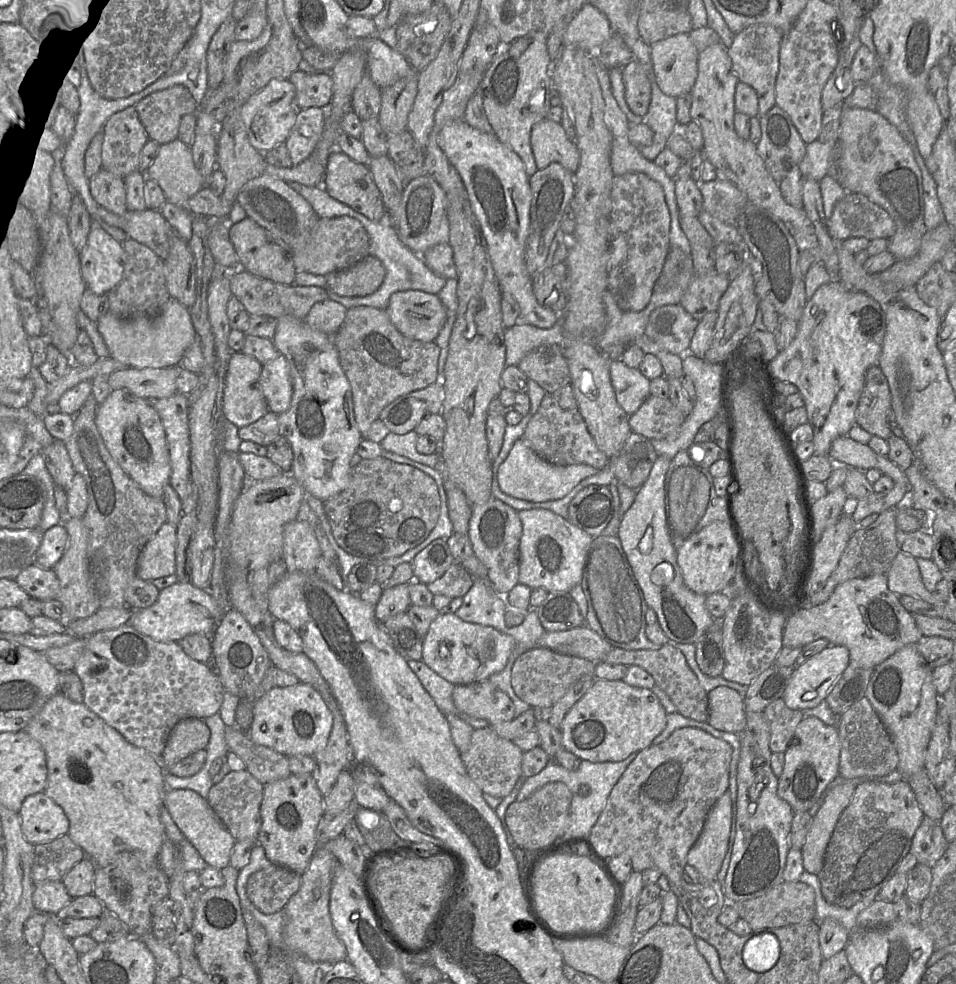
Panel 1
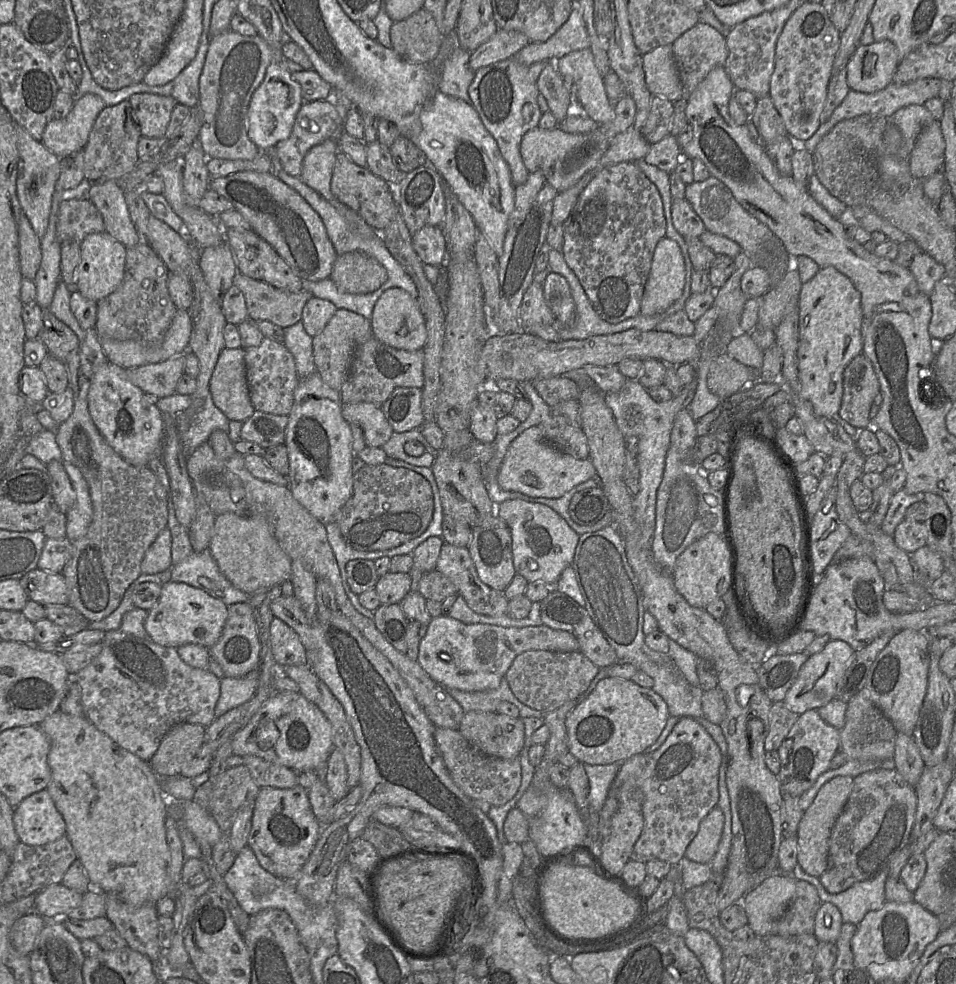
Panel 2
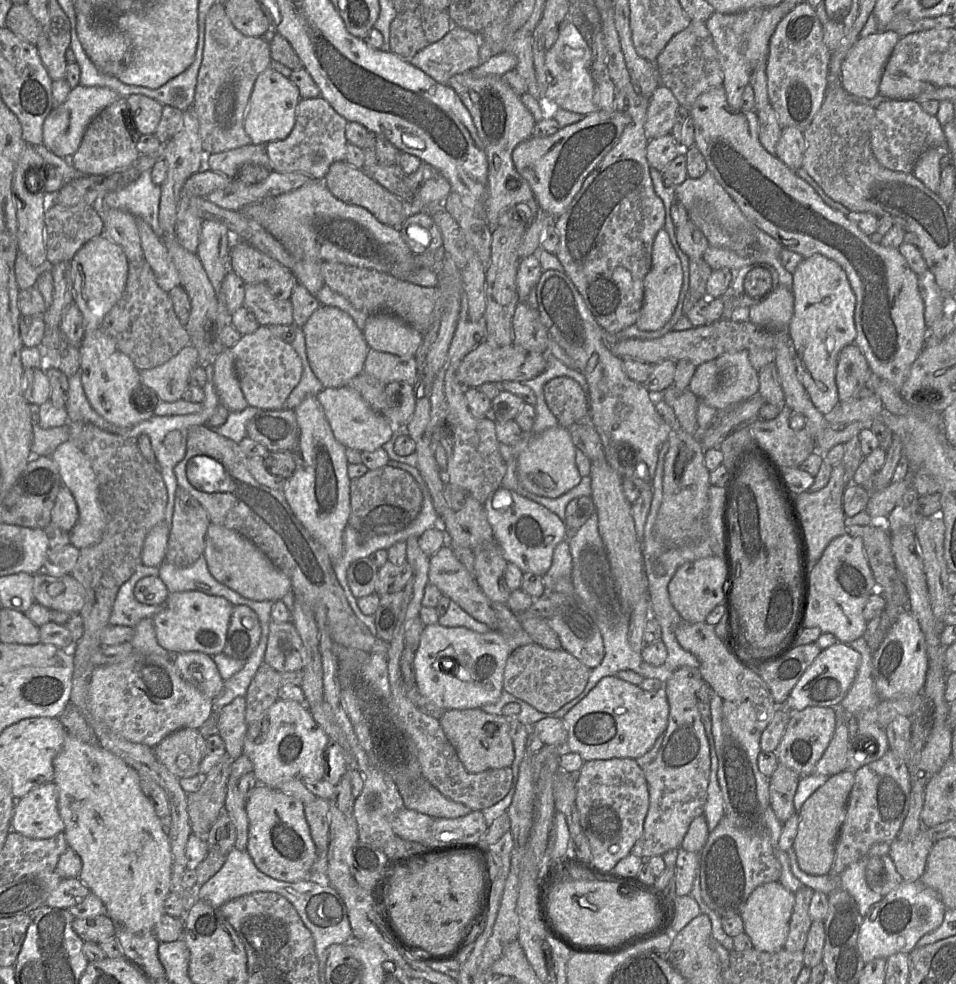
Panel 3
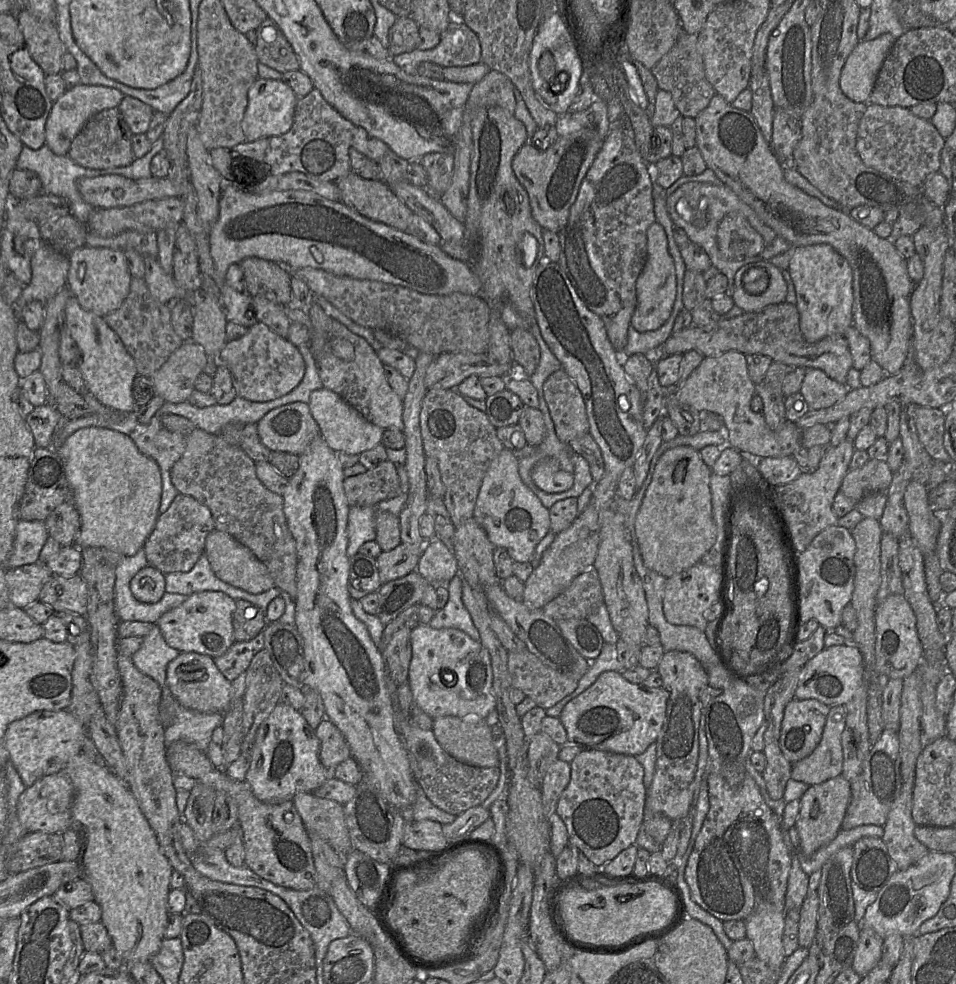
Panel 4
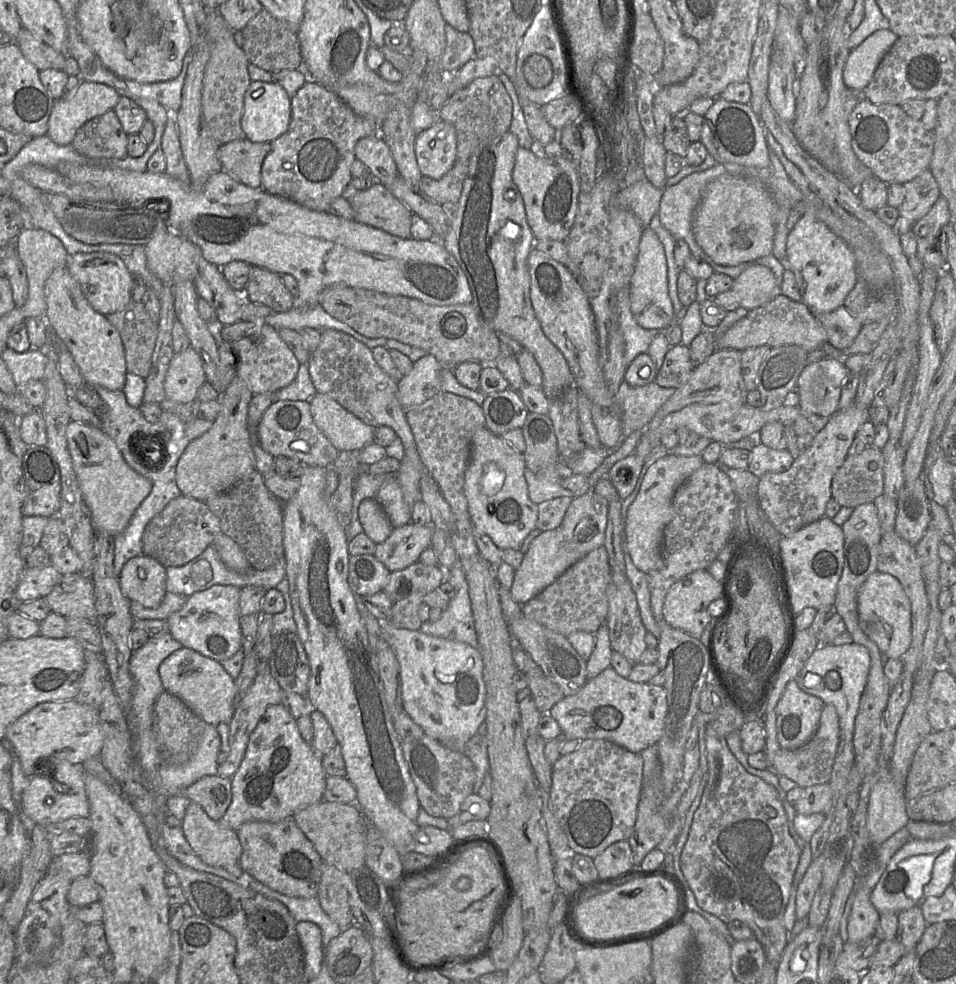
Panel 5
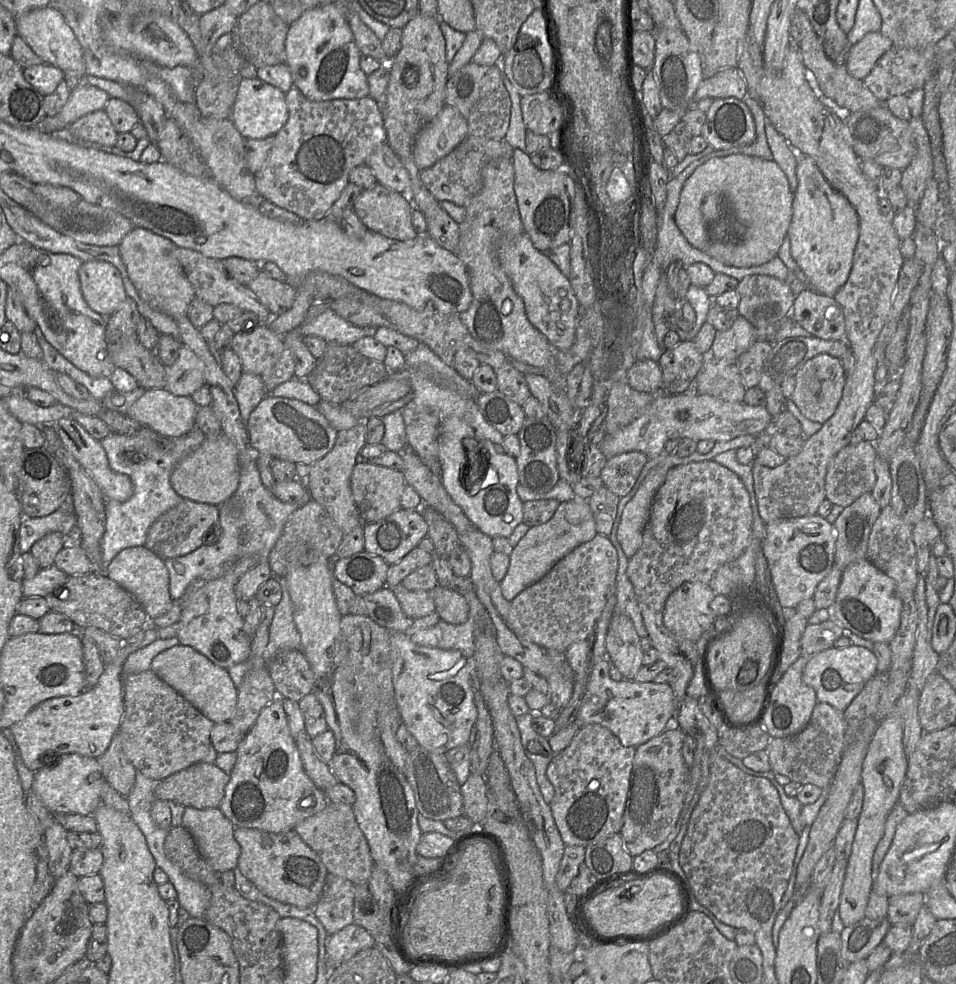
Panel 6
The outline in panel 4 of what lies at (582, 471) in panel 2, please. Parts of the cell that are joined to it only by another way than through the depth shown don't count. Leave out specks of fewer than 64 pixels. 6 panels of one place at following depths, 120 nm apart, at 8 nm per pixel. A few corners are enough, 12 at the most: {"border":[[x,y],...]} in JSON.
{"border":[[543,459],[532,479],[547,493],[573,486],[574,474],[556,460]]}

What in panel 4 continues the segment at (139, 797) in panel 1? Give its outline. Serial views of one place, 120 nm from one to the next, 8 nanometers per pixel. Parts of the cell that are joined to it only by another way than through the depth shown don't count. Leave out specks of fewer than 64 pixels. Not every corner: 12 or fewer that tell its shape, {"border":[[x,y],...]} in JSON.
{"border":[[83,753],[80,878],[124,964],[150,961],[173,870],[137,800]]}

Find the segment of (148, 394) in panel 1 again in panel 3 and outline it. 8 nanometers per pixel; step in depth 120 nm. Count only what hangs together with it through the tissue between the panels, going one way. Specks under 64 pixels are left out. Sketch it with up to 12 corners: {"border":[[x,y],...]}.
{"border":[[189,344],[164,364],[140,370],[161,401],[182,399],[198,351]]}

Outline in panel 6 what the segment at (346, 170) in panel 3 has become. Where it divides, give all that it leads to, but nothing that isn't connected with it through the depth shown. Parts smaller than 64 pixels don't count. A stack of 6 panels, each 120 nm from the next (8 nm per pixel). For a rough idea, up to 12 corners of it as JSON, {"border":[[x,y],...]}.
{"border":[[379,183],[353,205],[368,230],[418,235],[407,194]]}

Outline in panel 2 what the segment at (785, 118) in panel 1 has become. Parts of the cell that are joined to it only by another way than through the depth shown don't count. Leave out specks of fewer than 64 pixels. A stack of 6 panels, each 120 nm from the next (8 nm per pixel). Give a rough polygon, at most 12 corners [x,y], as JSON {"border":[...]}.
{"border":[[770,95],[757,99],[750,120],[763,147],[788,135]]}

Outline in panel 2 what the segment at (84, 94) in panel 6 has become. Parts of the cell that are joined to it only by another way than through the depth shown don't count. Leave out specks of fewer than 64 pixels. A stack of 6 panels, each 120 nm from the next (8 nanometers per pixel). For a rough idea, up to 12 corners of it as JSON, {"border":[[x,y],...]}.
{"border":[[75,98],[66,117],[48,122],[41,143],[60,159],[85,147],[105,106]]}

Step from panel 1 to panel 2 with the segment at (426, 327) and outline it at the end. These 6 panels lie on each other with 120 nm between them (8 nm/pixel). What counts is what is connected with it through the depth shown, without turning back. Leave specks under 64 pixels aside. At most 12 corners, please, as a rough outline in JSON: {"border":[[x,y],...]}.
{"border":[[400,288],[380,296],[372,336],[396,349],[421,350],[425,317]]}

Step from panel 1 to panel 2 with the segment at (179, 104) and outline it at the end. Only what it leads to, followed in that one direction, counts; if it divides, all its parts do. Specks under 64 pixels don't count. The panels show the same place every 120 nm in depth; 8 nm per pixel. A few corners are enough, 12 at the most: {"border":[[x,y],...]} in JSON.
{"border":[[136,93],[129,101],[142,136],[163,139],[178,102]]}

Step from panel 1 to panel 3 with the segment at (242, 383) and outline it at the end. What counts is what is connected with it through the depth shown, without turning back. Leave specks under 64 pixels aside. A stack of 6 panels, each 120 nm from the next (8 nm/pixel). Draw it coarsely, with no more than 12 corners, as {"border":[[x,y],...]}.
{"border":[[230,348],[215,357],[213,382],[229,412],[249,405]]}

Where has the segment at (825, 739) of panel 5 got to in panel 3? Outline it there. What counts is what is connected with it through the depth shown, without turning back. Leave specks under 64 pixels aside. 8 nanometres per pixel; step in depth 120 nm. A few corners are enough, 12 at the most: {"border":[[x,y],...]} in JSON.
{"border":[[837,715],[834,734],[812,774],[844,771],[850,737],[847,719]]}

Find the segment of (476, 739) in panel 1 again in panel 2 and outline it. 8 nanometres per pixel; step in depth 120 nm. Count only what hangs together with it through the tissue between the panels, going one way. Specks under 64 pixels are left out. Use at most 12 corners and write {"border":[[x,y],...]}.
{"border":[[456,729],[434,738],[453,781],[499,806],[521,783],[519,756],[474,748]]}

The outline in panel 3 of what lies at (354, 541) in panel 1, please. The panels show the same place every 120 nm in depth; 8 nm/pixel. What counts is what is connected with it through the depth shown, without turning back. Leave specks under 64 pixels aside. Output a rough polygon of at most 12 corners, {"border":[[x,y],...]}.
{"border":[[388,464],[351,479],[348,525],[363,542],[402,532],[422,491]]}

